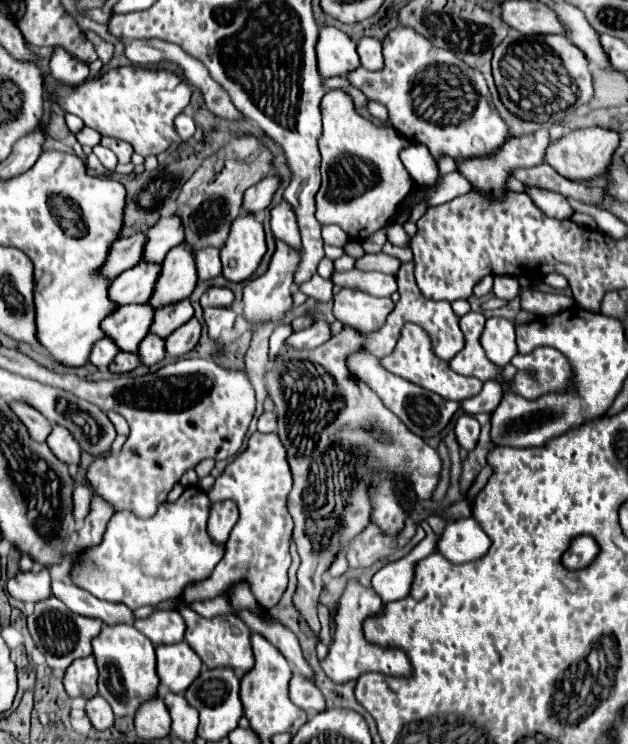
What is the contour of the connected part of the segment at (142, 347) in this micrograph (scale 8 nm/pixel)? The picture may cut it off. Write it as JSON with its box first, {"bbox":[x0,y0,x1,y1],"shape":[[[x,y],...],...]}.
{"bbox":[139,334,165,366],"shape":[[[147,334],[141,344],[139,344],[139,360],[143,366],[153,366],[159,360],[163,360],[165,352],[163,352],[163,340],[159,336],[151,336]]]}

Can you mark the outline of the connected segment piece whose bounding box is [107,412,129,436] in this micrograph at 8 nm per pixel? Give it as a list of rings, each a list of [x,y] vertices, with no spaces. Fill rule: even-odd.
[[[109,412],[107,414],[109,416],[109,420],[115,424],[115,430],[117,430],[117,434],[129,434],[129,424],[127,424],[127,420],[121,416],[121,414],[117,414],[117,412]]]

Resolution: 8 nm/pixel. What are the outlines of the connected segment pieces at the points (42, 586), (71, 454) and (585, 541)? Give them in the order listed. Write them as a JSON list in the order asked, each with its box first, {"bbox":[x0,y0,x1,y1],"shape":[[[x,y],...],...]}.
[{"bbox":[7,568,51,602],"shape":[[[47,568],[19,572],[7,582],[7,592],[23,602],[39,602],[51,596],[51,576]]]},{"bbox":[47,426,81,466],"shape":[[[53,426],[51,436],[47,438],[47,444],[51,448],[51,452],[65,464],[69,466],[79,466],[81,464],[81,448],[75,442],[75,438],[71,436],[71,432],[67,432],[61,426]]]},{"bbox":[563,536,599,570],"shape":[[[577,536],[571,540],[569,550],[563,554],[563,564],[569,570],[579,570],[585,568],[587,564],[591,564],[591,560],[597,556],[599,546],[591,536]]]}]

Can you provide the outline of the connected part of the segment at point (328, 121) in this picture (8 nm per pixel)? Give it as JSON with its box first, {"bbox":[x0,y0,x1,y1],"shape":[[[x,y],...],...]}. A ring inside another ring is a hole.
{"bbox":[315,88,413,240],"shape":[[[341,88],[329,90],[323,96],[321,114],[323,136],[319,138],[319,150],[323,156],[323,184],[315,196],[315,216],[321,226],[335,224],[351,240],[365,240],[385,224],[403,198],[413,190],[413,178],[399,160],[399,152],[409,146],[409,140],[399,136],[395,128],[373,126],[361,118],[355,112],[351,96]]]}

